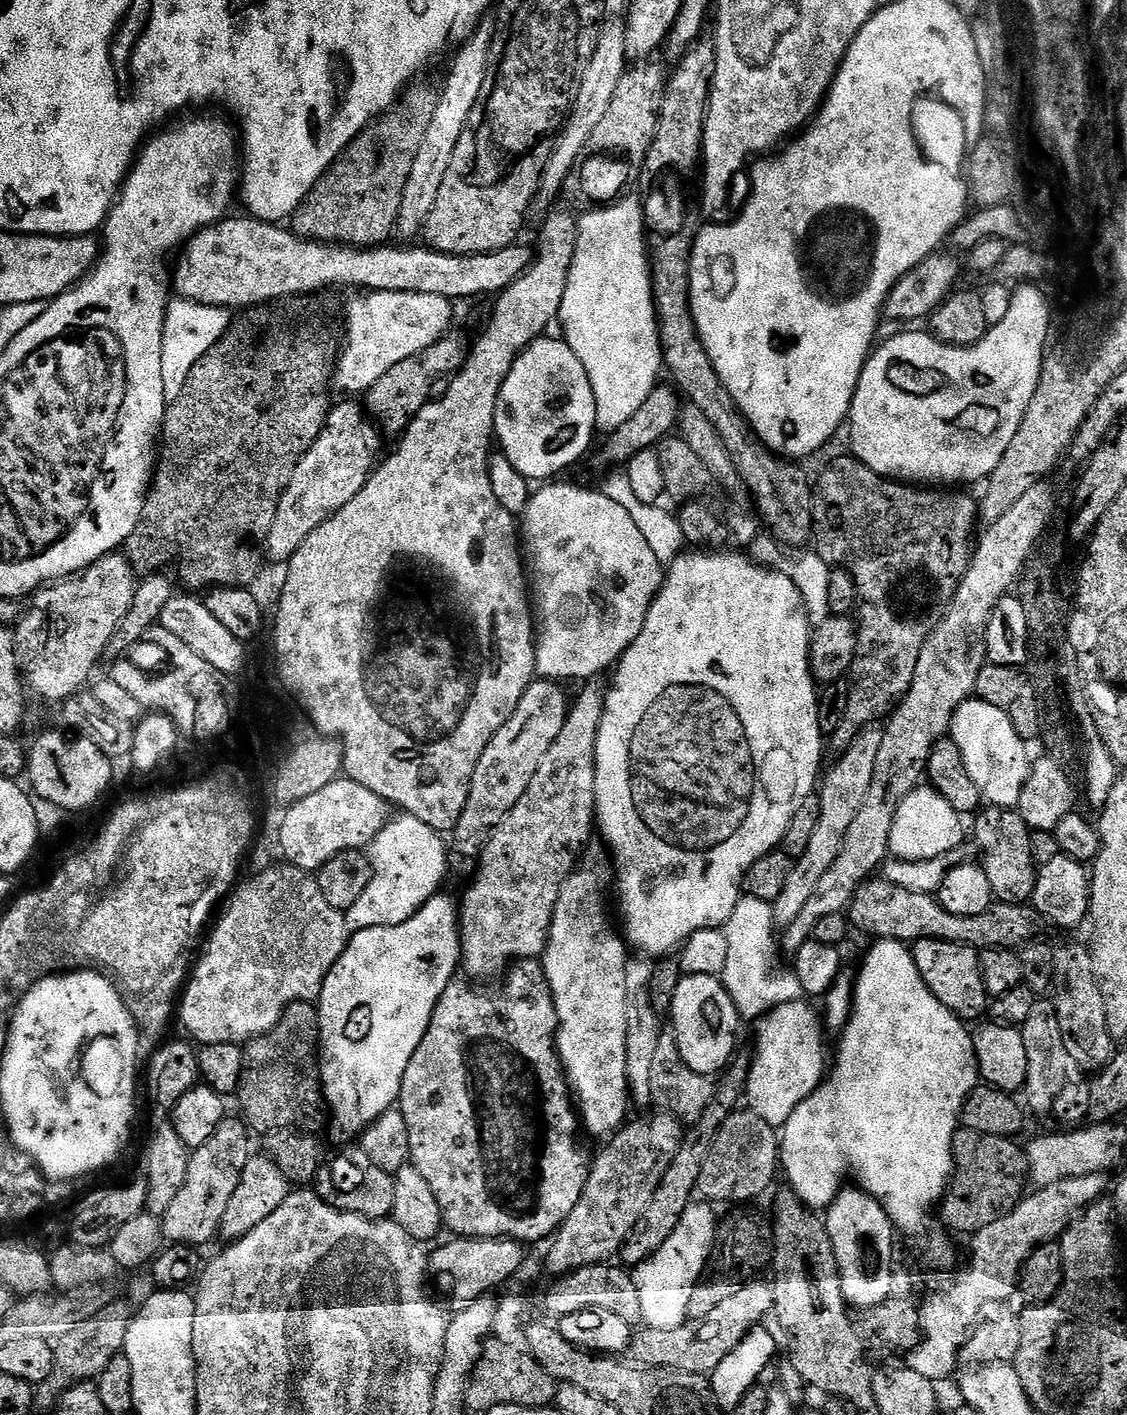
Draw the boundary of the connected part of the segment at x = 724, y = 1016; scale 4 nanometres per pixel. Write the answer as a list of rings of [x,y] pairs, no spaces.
[[[683,975],[673,996],[670,1018],[678,1050],[691,1070],[712,1078],[727,1068],[738,1048],[736,1031],[740,1028],[742,1013],[736,1009],[721,977]]]

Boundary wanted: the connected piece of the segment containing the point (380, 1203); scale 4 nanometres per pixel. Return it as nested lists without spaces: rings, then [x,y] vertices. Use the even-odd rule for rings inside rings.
[[[344,1146],[339,1151],[337,1156],[329,1160],[327,1157],[321,1163],[314,1181],[316,1195],[340,1212],[353,1212],[376,1221],[391,1217],[394,1210],[395,1175],[378,1170],[378,1166],[374,1166],[374,1162],[370,1162],[370,1158],[366,1158],[358,1146]]]

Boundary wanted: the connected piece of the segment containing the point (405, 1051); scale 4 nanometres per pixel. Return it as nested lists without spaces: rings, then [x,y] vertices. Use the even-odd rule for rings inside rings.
[[[444,895],[431,896],[414,914],[414,918],[410,918],[398,926],[374,926],[370,930],[351,933],[346,950],[338,958],[338,962],[334,962],[334,966],[322,986],[318,1001],[320,1013],[320,1043],[318,1045],[320,1082],[324,1086],[324,1103],[330,1113],[330,1128],[332,1124],[332,1136],[337,1140],[337,1145],[344,1146],[355,1141],[364,1129],[372,1125],[377,1117],[388,1112],[389,1108],[399,1101],[402,1074],[406,1074],[406,1066],[410,1066],[410,1058],[414,1058],[414,1050],[418,1050],[418,1042],[422,1042],[422,1034],[426,1034],[426,1026],[430,1026],[430,1018],[434,1014],[434,1006],[438,1006],[438,998],[442,994],[442,990],[446,990],[446,986],[457,975],[458,969],[461,967],[458,904],[455,899],[452,901],[450,897]]]

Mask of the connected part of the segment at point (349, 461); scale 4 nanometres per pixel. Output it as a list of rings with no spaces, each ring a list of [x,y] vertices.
[[[352,398],[345,400],[348,400],[345,404],[333,403],[329,407],[328,417],[314,446],[310,446],[310,450],[306,450],[306,454],[298,462],[298,466],[278,502],[278,514],[274,514],[274,526],[270,526],[266,545],[267,559],[269,556],[270,559],[281,560],[281,562],[291,560],[292,555],[298,550],[298,546],[302,546],[302,542],[306,542],[306,538],[310,538],[310,534],[314,530],[318,530],[318,526],[322,526],[322,522],[326,522],[335,512],[342,510],[342,506],[346,506],[346,502],[350,502],[350,498],[354,498],[354,494],[358,494],[358,490],[362,490],[362,486],[366,486],[366,482],[372,477],[378,457],[381,455],[382,433],[372,417],[368,415],[363,403],[355,404],[352,401],[355,399]]]

